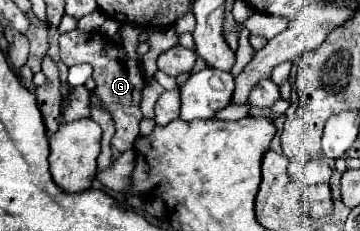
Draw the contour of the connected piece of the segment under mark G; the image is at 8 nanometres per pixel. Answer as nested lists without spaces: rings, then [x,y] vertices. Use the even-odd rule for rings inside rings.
[[[72,30],[60,36],[60,58],[68,67],[75,63],[88,63],[92,66],[92,78],[96,80],[94,94],[102,100],[102,106],[110,112],[114,120],[114,138],[112,146],[118,152],[126,152],[132,148],[132,142],[136,140],[138,132],[138,122],[142,120],[140,112],[140,102],[142,102],[142,88],[146,86],[144,74],[138,66],[138,62],[132,62],[124,50],[124,46],[100,32],[82,32]]]

